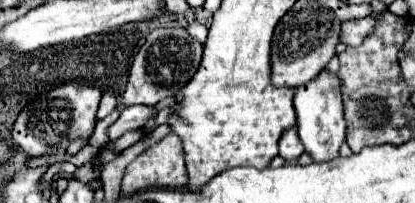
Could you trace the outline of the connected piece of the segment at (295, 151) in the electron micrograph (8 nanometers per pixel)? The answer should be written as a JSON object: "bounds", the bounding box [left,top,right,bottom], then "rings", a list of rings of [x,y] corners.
{"bounds":[279,126,305,162],"rings":[[[291,126],[289,130],[283,132],[281,140],[279,140],[279,156],[283,156],[287,162],[297,160],[301,154],[305,152],[299,134],[297,134],[297,126]]]}

